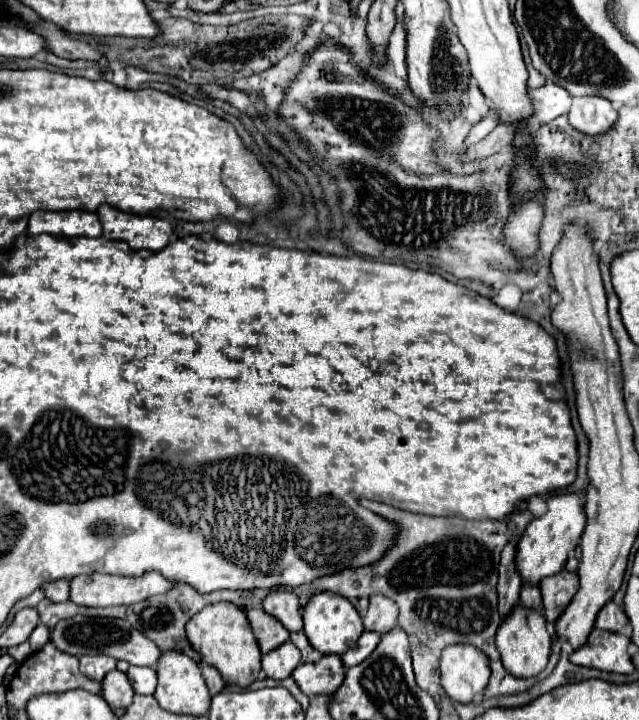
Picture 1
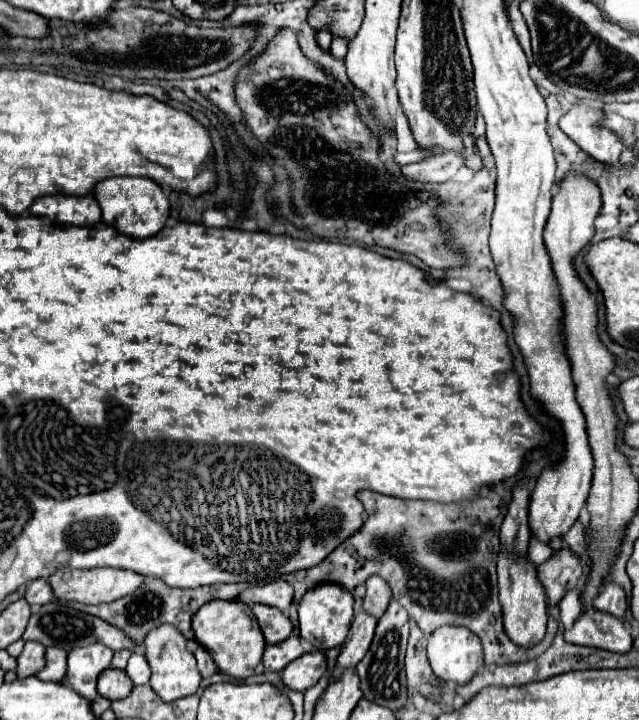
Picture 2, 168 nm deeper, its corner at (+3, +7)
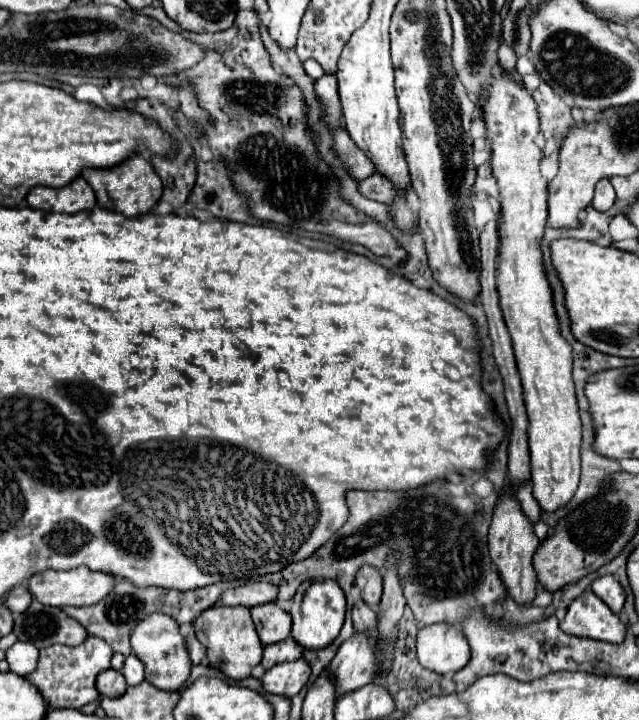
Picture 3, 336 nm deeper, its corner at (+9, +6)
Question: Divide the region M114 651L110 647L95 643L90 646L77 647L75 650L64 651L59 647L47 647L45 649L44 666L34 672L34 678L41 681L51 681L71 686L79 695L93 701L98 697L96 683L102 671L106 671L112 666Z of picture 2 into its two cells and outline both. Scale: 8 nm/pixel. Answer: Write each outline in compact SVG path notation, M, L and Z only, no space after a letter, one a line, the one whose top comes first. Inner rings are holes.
M95 643L68 651L67 675L63 684L71 686L79 695L93 701L98 697L96 683L102 671L112 666L114 651Z
M47 647L45 649L44 666L34 672L34 678L41 681L62 683L65 675L67 675L67 657L68 651L59 649L59 647Z

